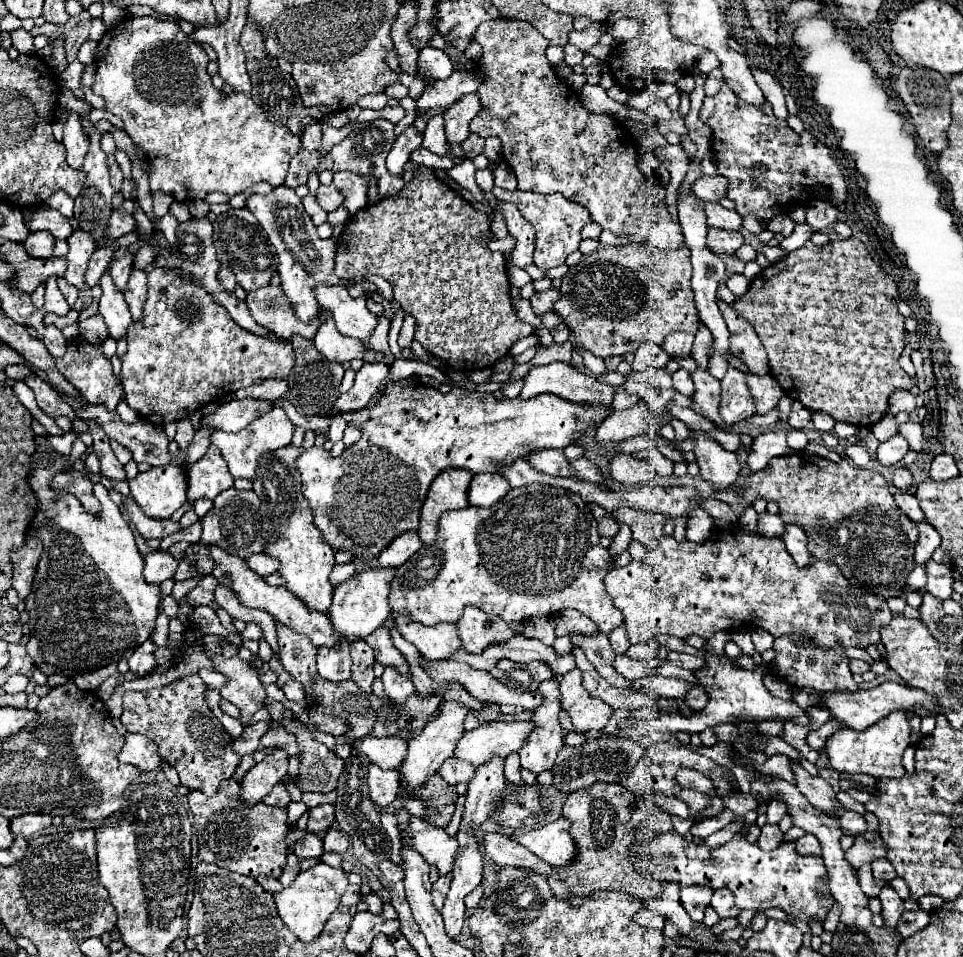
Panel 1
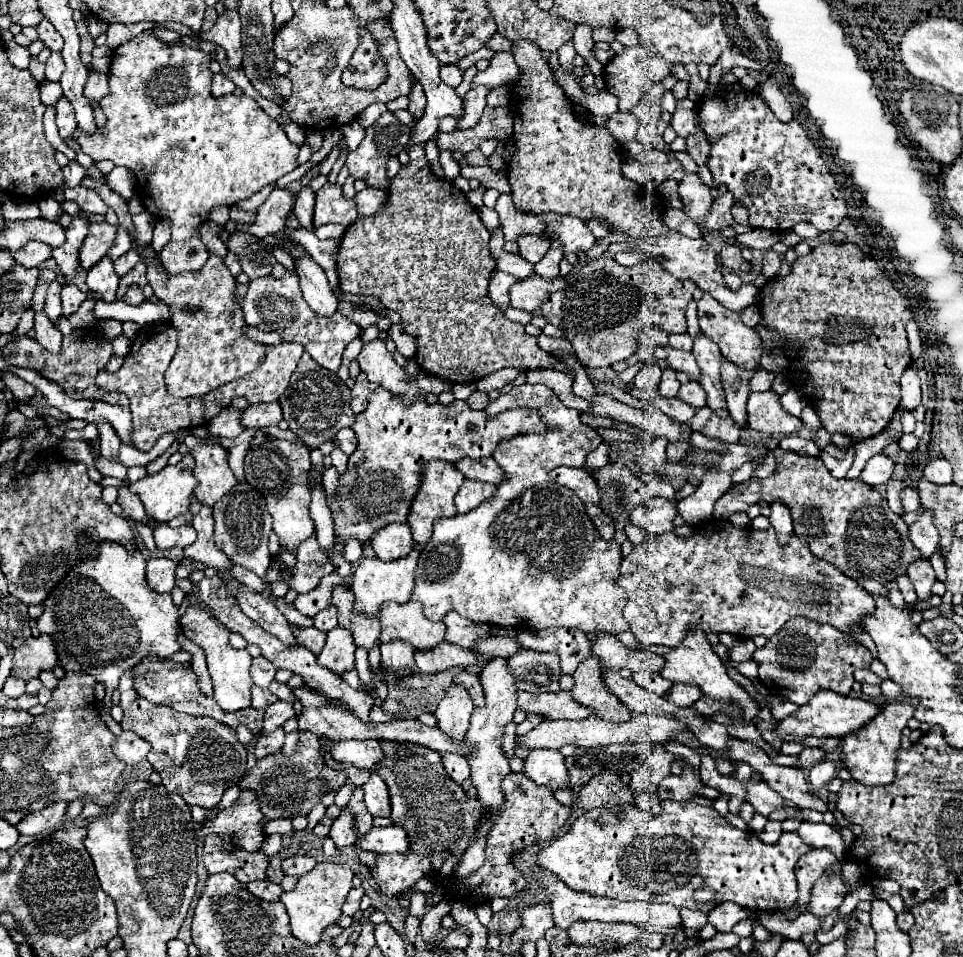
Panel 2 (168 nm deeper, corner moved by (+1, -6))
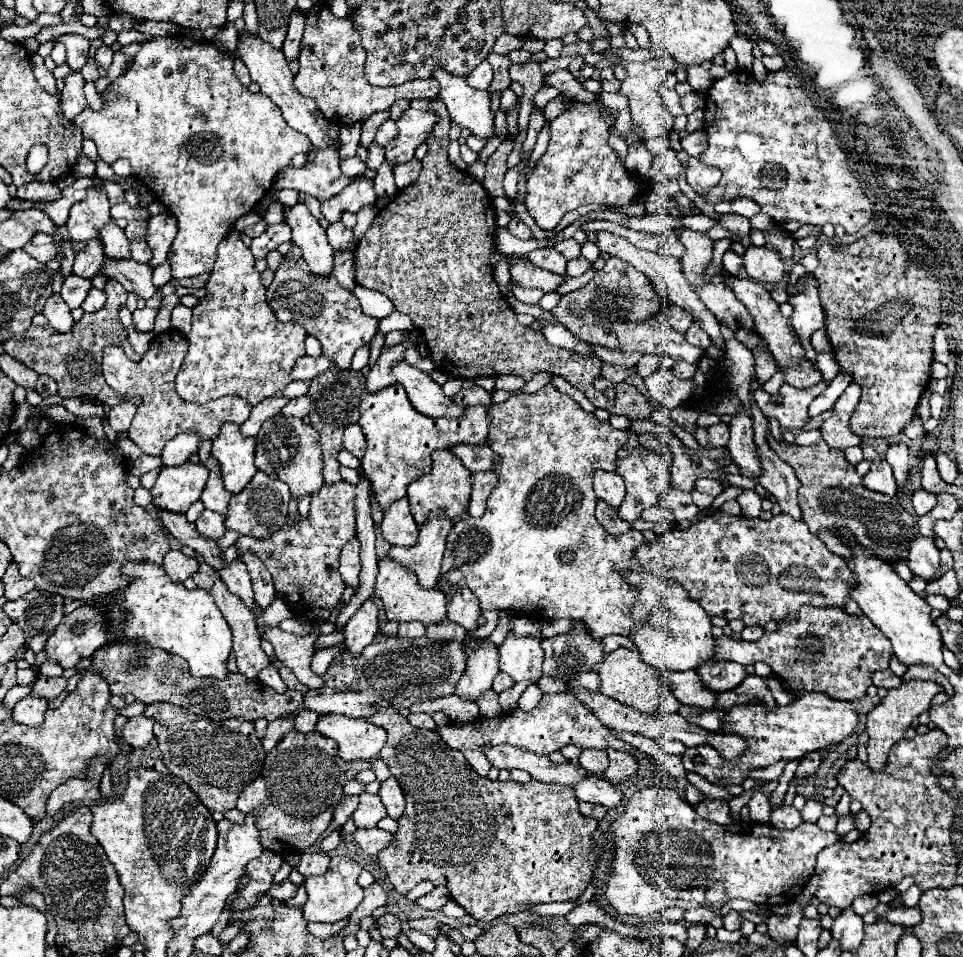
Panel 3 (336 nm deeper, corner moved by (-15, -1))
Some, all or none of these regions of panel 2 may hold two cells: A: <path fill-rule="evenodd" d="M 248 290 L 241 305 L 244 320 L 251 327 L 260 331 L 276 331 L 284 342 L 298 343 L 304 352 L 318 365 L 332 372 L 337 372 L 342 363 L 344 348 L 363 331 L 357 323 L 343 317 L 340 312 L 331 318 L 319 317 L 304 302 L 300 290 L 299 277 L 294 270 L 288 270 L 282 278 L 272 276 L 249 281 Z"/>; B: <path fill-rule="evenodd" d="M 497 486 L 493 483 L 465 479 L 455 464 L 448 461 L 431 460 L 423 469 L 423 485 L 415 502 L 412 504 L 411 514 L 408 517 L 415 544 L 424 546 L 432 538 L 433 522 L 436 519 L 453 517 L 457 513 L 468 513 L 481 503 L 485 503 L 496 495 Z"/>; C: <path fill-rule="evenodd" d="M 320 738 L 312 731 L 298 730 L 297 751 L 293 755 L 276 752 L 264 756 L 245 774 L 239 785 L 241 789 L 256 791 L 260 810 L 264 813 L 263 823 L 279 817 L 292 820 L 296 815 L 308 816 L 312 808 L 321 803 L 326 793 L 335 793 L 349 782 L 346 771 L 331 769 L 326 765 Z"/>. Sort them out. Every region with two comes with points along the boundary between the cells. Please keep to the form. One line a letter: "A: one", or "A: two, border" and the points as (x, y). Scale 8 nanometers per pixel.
A: one
B: two, border (465, 479), (454, 495), (454, 504), (457, 512)
C: one

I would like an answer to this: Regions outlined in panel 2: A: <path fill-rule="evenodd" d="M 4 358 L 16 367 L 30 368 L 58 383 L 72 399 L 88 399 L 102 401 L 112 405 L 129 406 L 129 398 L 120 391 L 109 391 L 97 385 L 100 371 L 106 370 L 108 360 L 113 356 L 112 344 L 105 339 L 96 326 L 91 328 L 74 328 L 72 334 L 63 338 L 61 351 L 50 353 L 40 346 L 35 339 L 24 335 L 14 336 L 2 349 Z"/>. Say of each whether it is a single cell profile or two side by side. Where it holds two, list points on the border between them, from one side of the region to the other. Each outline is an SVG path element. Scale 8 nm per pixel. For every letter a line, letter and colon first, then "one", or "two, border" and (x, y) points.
A: one

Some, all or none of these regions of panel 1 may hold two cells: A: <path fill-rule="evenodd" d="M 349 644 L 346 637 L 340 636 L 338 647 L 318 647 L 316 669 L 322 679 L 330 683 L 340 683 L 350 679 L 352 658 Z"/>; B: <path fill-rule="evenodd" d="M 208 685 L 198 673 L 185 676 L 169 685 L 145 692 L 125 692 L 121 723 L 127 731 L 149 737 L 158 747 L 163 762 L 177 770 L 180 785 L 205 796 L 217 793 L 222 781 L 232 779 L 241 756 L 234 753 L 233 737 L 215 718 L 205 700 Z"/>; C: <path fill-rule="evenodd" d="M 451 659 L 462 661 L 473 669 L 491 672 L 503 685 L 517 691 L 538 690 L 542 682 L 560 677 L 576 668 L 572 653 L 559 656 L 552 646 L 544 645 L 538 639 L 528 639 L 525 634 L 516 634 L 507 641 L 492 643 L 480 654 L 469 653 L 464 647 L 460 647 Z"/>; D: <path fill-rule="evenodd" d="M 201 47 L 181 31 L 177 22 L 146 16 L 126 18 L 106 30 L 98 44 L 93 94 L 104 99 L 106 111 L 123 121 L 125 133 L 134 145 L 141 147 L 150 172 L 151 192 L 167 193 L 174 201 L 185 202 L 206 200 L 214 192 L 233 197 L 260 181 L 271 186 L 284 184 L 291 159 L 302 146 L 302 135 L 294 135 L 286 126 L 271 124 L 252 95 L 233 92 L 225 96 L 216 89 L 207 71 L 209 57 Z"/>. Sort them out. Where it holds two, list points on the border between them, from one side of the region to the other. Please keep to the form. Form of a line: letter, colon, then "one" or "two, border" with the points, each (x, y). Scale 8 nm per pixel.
A: one
B: one
C: two, border (490, 671), (503, 658), (518, 663), (539, 660), (545, 663), (555, 676)
D: one

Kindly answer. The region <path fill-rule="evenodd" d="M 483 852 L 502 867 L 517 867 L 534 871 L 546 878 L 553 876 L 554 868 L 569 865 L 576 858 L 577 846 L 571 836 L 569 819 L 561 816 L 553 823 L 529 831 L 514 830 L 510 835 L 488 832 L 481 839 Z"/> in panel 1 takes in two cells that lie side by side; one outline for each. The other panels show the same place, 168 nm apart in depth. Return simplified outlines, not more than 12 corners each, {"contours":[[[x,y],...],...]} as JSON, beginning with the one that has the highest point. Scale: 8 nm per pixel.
{"contours":[[[563,816],[509,836],[554,868],[569,865],[577,846]],[[488,832],[483,852],[502,867],[534,871],[546,878],[554,866],[509,835]]]}

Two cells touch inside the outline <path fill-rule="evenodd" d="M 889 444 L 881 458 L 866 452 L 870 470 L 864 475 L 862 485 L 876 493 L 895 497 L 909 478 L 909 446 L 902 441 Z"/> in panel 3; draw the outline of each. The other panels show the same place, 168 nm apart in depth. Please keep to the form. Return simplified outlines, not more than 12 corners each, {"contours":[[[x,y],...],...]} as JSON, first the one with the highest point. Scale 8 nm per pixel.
{"contours":[[[890,442],[888,461],[899,488],[909,478],[909,446]],[[866,452],[870,470],[862,485],[895,497],[899,489],[891,466],[883,456]]]}

